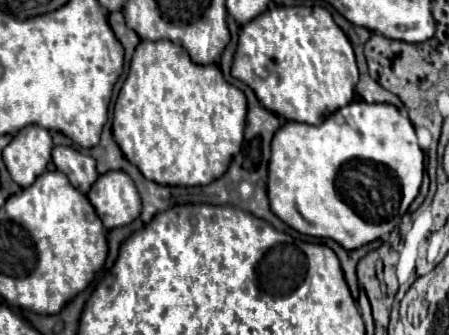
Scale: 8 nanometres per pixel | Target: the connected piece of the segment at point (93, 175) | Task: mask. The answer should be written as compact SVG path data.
M56 146L52 150L52 162L60 172L64 172L70 178L72 186L84 194L92 188L92 184L98 178L96 160L92 160L92 156L80 154L70 146Z

